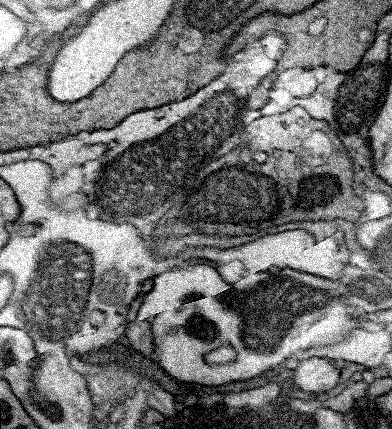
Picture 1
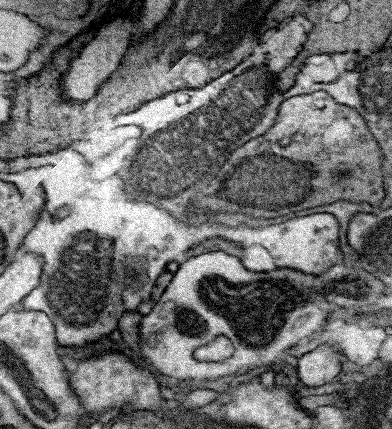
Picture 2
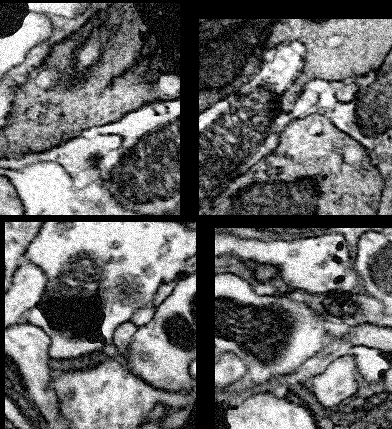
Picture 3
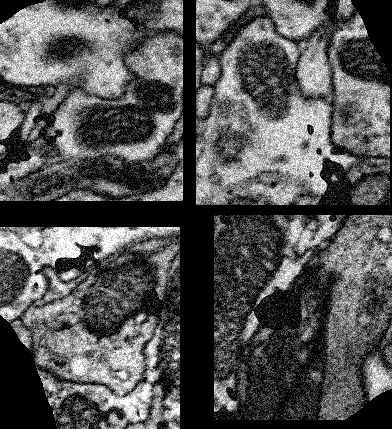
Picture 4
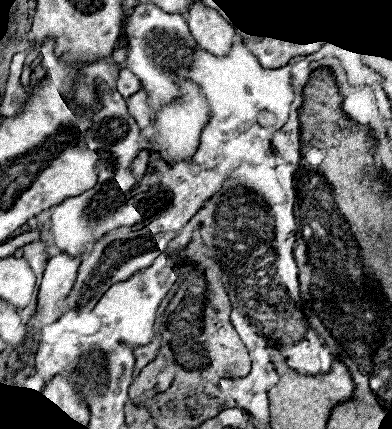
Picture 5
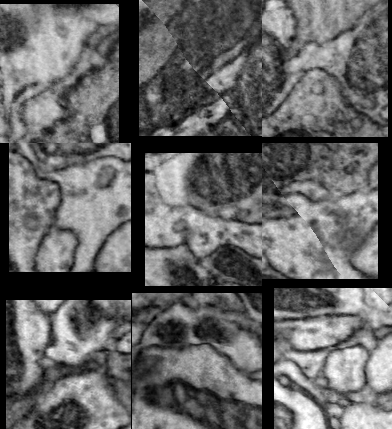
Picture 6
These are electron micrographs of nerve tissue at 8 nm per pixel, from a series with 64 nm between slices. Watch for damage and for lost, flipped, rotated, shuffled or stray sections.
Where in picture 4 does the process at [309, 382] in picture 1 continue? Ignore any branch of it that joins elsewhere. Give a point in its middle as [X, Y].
[0, 124]

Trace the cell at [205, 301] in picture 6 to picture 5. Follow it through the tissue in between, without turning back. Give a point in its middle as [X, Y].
[138, 167]

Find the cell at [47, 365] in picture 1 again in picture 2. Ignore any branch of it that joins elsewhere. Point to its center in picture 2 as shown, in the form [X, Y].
[19, 352]

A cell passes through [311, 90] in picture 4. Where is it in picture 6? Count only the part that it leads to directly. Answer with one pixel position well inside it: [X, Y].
[55, 257]

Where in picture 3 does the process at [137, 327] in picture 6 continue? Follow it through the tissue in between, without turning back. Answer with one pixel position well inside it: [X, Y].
[124, 337]

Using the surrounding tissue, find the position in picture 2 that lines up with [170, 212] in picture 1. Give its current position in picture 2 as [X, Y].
[192, 197]

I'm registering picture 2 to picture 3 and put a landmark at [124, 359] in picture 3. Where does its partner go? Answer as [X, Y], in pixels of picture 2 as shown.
[127, 343]

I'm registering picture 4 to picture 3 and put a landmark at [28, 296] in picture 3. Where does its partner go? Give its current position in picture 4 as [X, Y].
[311, 58]

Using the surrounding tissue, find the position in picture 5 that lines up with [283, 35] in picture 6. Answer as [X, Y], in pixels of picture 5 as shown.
[294, 360]

